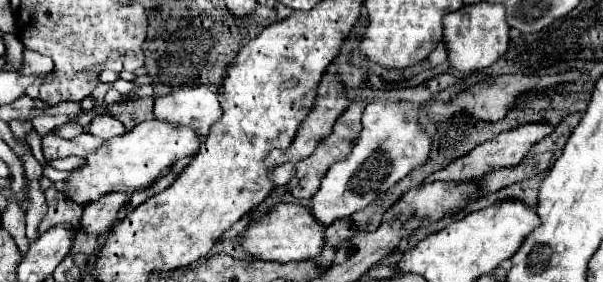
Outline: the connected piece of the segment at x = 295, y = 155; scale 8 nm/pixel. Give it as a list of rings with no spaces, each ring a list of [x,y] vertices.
[[[324,75],[322,81],[320,81],[320,85],[318,85],[318,91],[316,91],[316,101],[312,103],[312,111],[308,113],[308,117],[304,119],[304,123],[298,127],[292,145],[290,145],[288,149],[284,149],[284,151],[280,151],[280,149],[270,151],[270,155],[266,157],[266,165],[268,165],[268,167],[278,167],[278,165],[282,165],[282,163],[298,163],[300,159],[308,157],[308,155],[318,147],[320,139],[326,137],[326,135],[332,131],[332,125],[336,123],[336,119],[344,113],[344,109],[346,109],[348,105],[350,105],[350,101],[346,99],[344,89],[342,89],[338,77],[336,77],[336,75]]]

